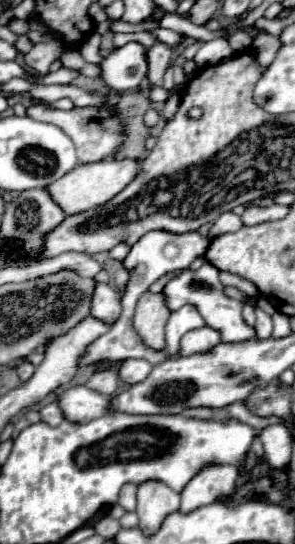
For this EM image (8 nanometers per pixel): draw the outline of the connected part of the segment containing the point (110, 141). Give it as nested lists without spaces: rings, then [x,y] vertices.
[[[30,105],[30,107],[26,107],[26,117],[34,119],[34,121],[46,121],[46,123],[58,125],[74,141],[78,159],[82,163],[94,163],[94,161],[102,161],[102,159],[110,157],[124,141],[122,123],[114,111],[78,109],[78,107],[72,111],[60,111],[60,109],[52,109],[52,107],[44,107],[44,105]]]

